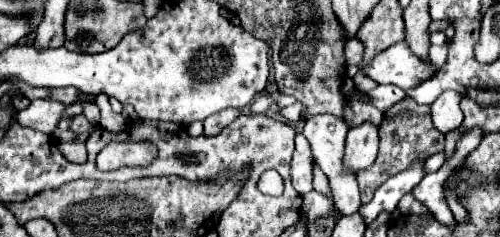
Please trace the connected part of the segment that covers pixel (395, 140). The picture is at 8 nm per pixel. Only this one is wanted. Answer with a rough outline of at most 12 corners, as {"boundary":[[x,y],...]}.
{"boundary":[[402,99],[384,113],[362,203],[414,161],[444,151],[430,107]]}

